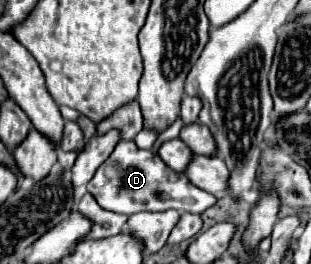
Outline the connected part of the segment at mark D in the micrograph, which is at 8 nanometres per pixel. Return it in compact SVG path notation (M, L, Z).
M120 140L116 144L116 148L108 156L106 164L102 168L98 168L96 178L100 178L100 182L104 182L104 184L88 184L86 186L88 192L98 200L98 204L102 208L108 208L112 212L120 212L126 216L142 212L142 210L162 212L168 208L200 214L206 208L210 208L212 204L216 204L216 198L208 192L202 192L194 184L190 184L186 174L178 174L178 172L170 170L158 156L154 162L154 154L150 150L140 150L134 142L126 142L126 140Z

